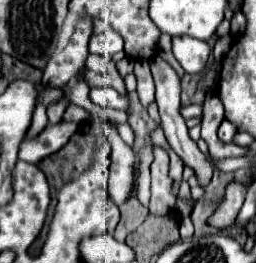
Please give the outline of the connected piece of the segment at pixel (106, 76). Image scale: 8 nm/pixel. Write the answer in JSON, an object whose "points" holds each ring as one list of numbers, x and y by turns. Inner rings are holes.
{"points":[[89,54,87,58,87,68,83,70,83,80,91,86,91,88,99,88,99,86,111,86,117,92,125,92,125,84,113,64,113,60,97,56,97,54]]}

